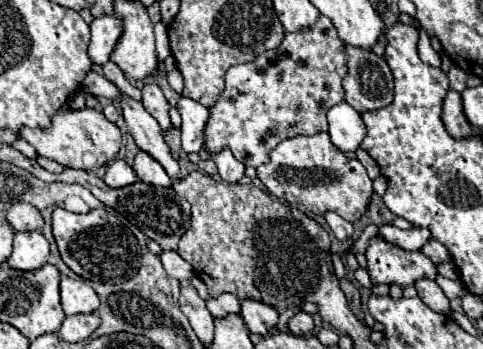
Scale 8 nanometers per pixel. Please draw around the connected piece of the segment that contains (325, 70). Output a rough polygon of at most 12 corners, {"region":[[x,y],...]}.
{"region":[[327,16],[231,66],[205,130],[245,166],[327,130],[343,40]]}

